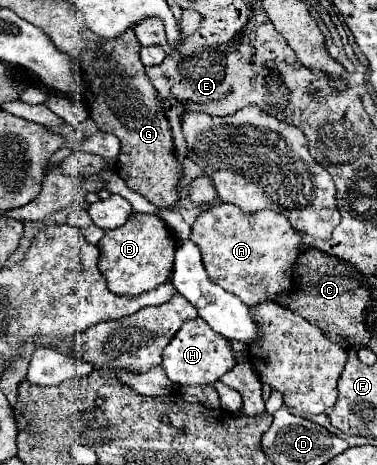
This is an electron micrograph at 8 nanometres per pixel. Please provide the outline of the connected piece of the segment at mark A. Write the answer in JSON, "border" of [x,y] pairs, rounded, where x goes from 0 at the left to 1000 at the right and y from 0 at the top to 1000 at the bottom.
{"border":[[[578,439],[520,469],[504,516],[531,533],[557,602],[653,654],[721,645],[780,619],[780,568],[801,516],[753,460],[721,452],[653,460],[615,439]]]}

